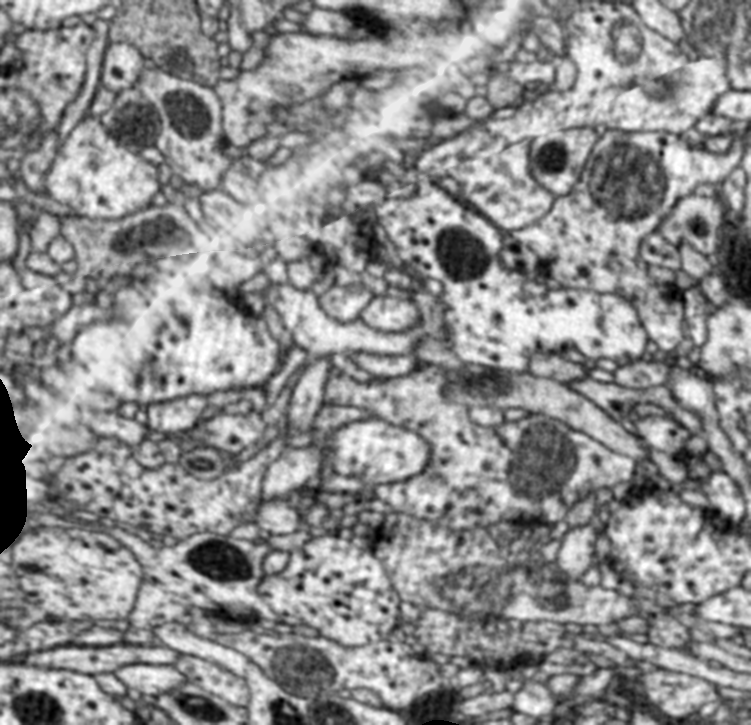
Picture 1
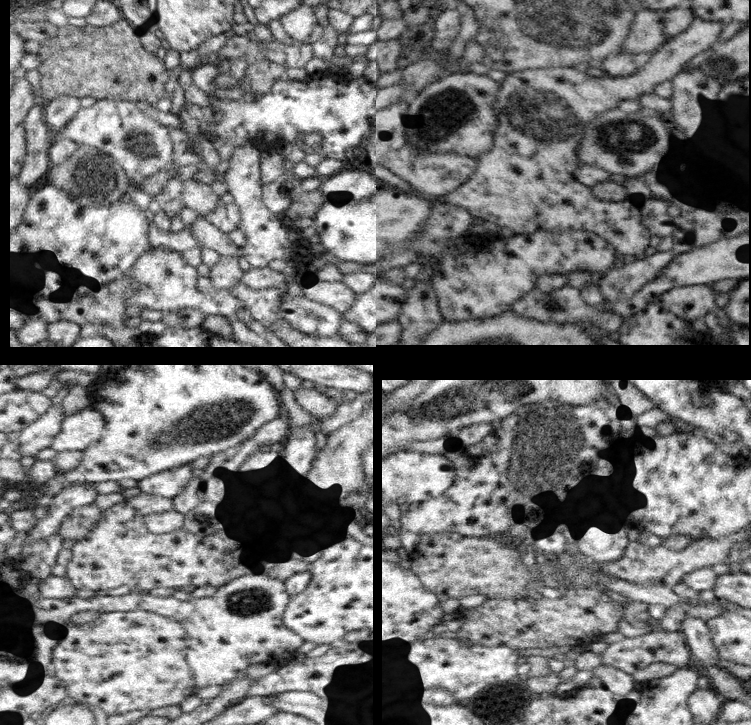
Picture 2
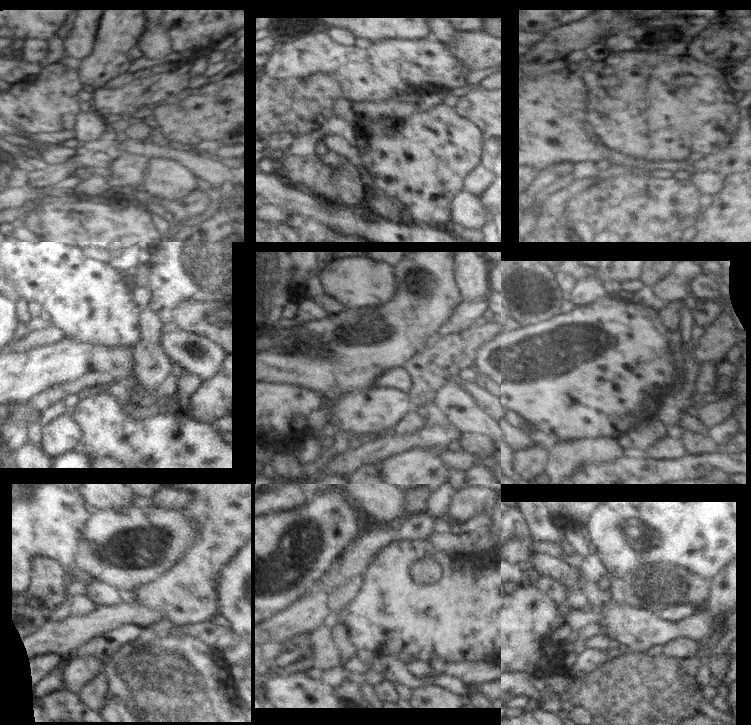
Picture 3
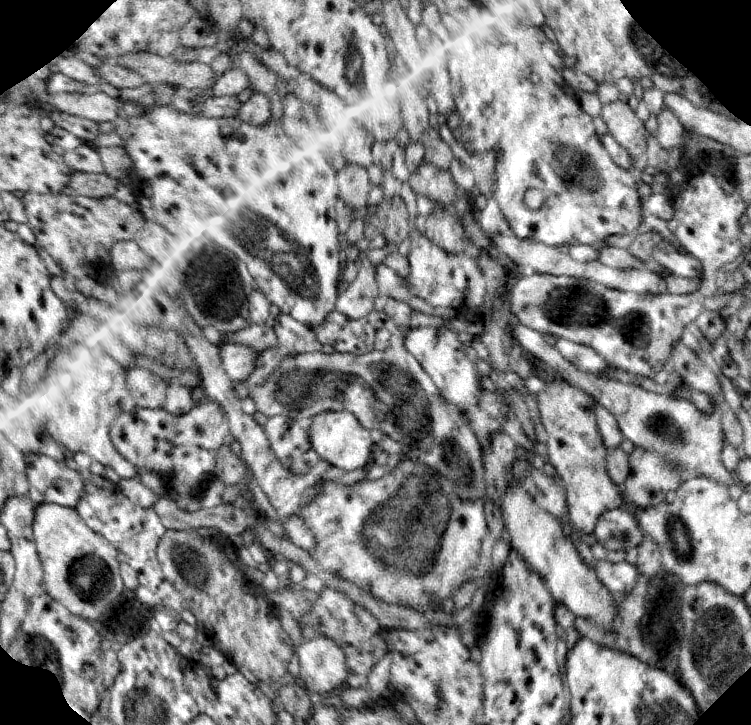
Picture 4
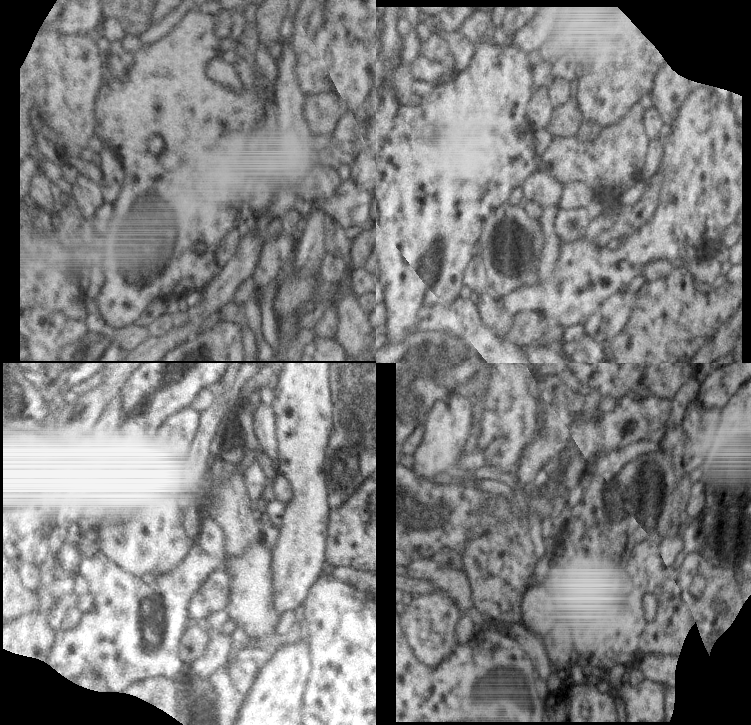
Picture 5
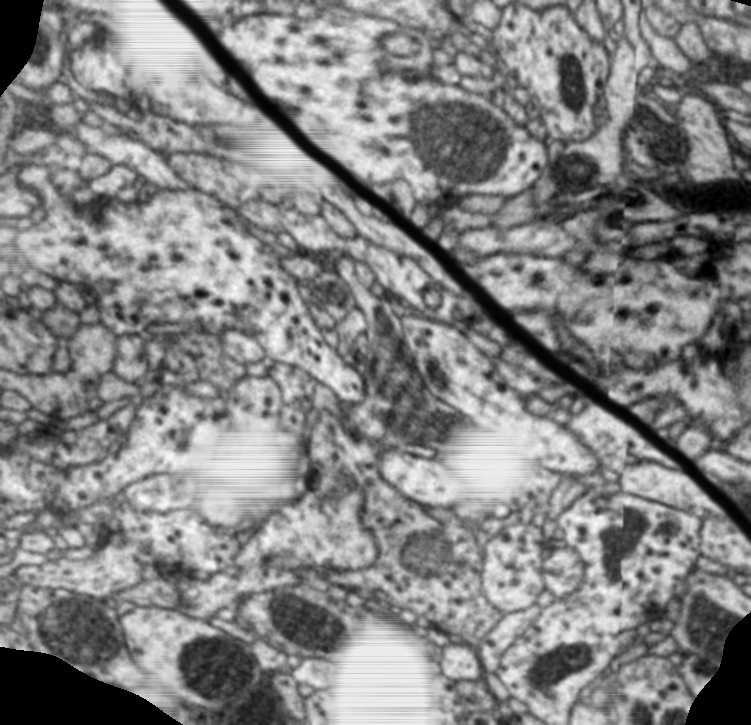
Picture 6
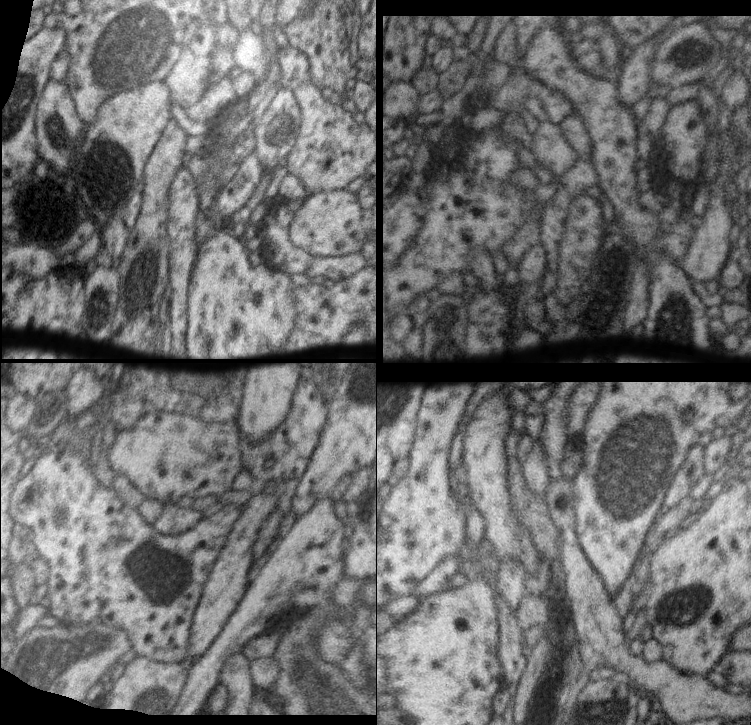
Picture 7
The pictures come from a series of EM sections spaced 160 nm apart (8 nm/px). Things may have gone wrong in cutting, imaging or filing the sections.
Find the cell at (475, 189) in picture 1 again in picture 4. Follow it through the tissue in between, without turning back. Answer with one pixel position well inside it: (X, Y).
(587, 359)

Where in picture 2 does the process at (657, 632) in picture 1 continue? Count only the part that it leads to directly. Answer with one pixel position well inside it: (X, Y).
(749, 593)

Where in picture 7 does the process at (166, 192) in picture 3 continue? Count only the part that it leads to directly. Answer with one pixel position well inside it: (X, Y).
(83, 391)

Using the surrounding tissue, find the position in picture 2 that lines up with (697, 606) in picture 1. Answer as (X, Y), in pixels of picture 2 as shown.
(739, 544)

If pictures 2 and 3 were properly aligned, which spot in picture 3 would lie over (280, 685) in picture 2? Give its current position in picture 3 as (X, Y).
(487, 66)

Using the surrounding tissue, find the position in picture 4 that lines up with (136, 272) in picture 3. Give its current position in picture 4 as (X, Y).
(475, 612)

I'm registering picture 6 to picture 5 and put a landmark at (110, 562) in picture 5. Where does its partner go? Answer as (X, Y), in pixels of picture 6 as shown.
(710, 311)

